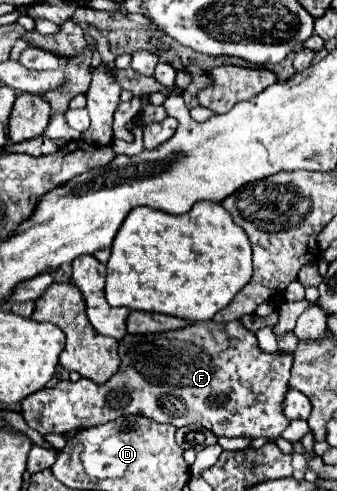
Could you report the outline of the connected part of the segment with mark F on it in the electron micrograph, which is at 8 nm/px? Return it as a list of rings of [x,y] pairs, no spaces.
[[[214,320],[194,322],[188,328],[160,332],[160,334],[126,334],[120,340],[120,370],[104,384],[96,384],[88,378],[78,382],[62,380],[52,388],[42,388],[22,400],[22,418],[26,424],[40,434],[64,434],[72,430],[82,430],[110,420],[122,418],[126,414],[144,414],[158,422],[170,422],[176,428],[188,424],[200,424],[220,436],[246,436],[246,438],[270,438],[276,440],[280,432],[288,426],[282,414],[284,394],[288,392],[292,352],[288,354],[266,354],[258,348],[256,336],[246,330],[240,322],[218,324]]]

